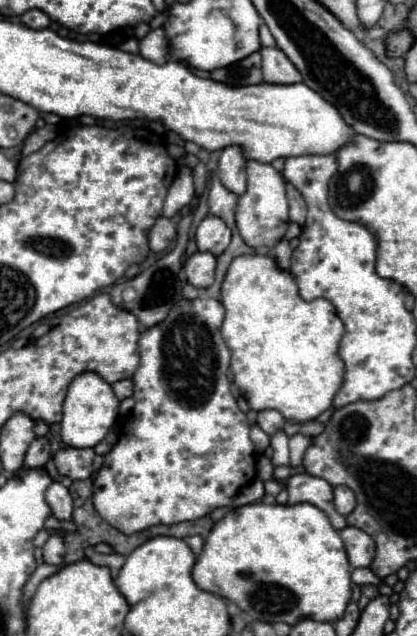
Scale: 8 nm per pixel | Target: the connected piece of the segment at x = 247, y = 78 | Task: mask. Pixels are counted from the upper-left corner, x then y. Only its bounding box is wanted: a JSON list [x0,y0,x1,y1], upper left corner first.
[210,52,262,86]

